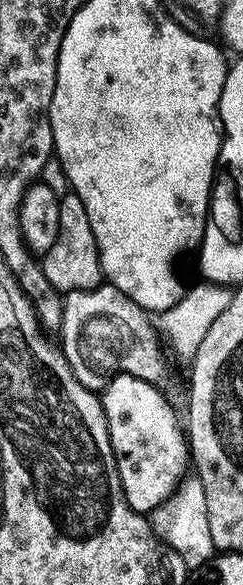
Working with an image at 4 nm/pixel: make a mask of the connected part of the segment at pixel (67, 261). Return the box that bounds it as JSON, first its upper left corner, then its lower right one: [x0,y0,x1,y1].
[41,190,105,294]

